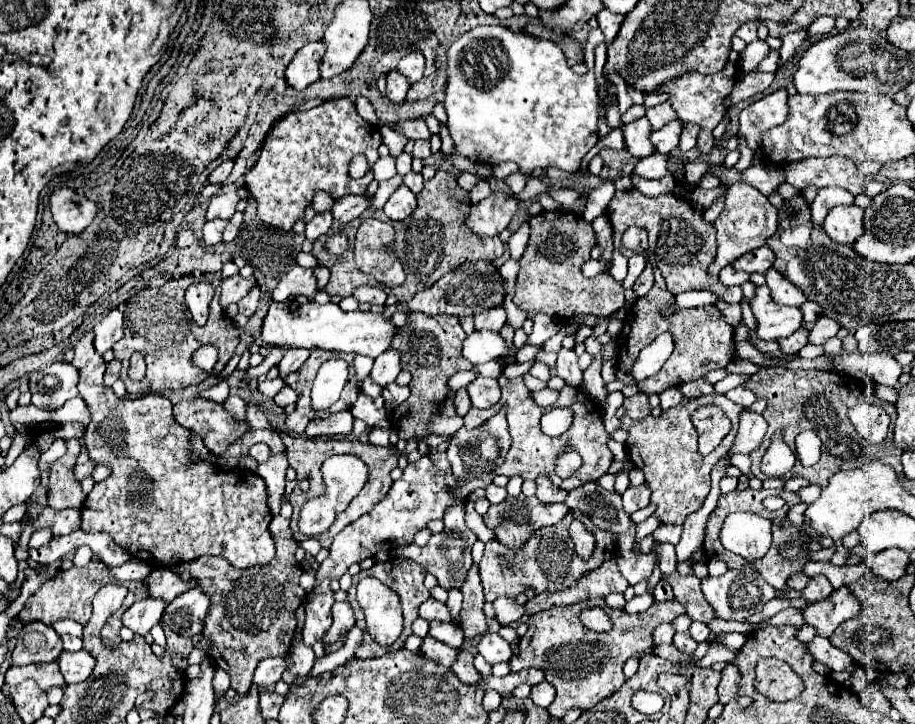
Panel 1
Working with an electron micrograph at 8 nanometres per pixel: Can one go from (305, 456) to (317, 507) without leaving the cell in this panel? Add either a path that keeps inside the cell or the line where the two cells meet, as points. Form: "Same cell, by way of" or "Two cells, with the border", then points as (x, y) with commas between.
Two cells, with the border (307, 537), (298, 528), (300, 510), (308, 500), (323, 494), (324, 487), (321, 467), (330, 456), (335, 456)

